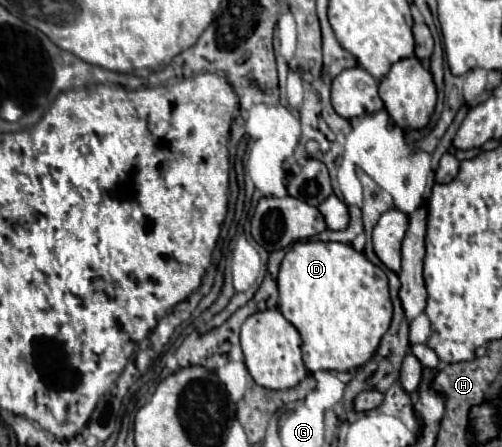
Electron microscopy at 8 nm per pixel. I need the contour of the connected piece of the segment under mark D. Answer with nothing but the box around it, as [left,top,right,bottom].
[278,240,392,373]

